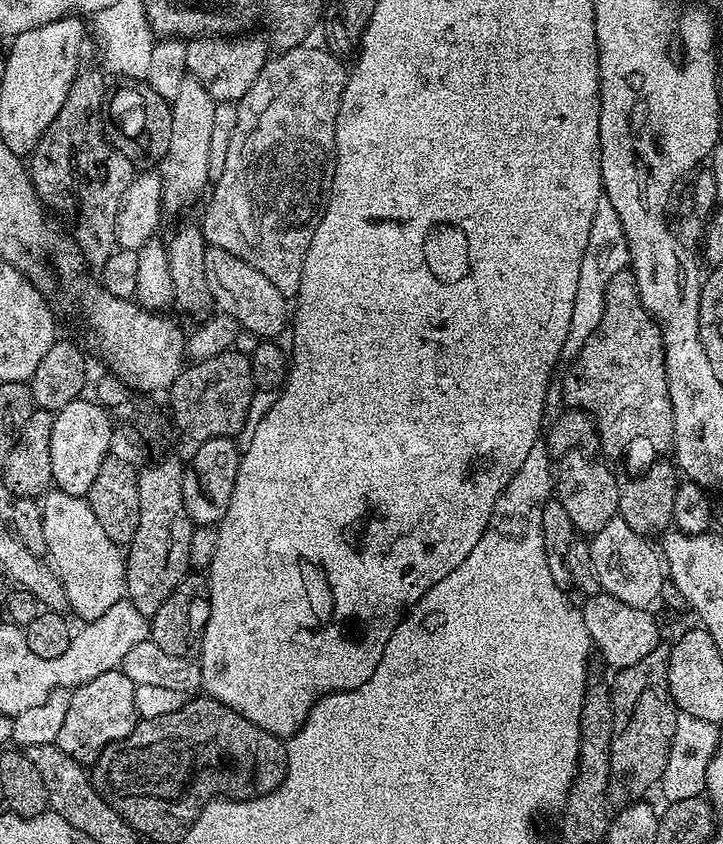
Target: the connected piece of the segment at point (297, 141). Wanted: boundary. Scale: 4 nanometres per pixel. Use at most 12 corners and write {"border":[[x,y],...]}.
{"border":[[264,63],[202,219],[295,297],[332,197],[349,69]]}

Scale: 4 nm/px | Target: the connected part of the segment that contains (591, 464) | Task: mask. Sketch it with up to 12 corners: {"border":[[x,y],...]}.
{"border":[[585,452],[559,457],[554,496],[577,533],[617,519],[621,481]]}

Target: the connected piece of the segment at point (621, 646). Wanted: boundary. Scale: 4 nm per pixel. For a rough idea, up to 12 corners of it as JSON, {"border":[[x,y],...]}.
{"border":[[603,590],[580,613],[612,670],[662,642],[649,609]]}

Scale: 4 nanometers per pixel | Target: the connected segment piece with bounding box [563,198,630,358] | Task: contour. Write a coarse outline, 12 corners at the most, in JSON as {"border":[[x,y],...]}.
{"border":[[607,198],[590,222],[563,355],[598,322],[614,274],[629,267],[622,222]]}

